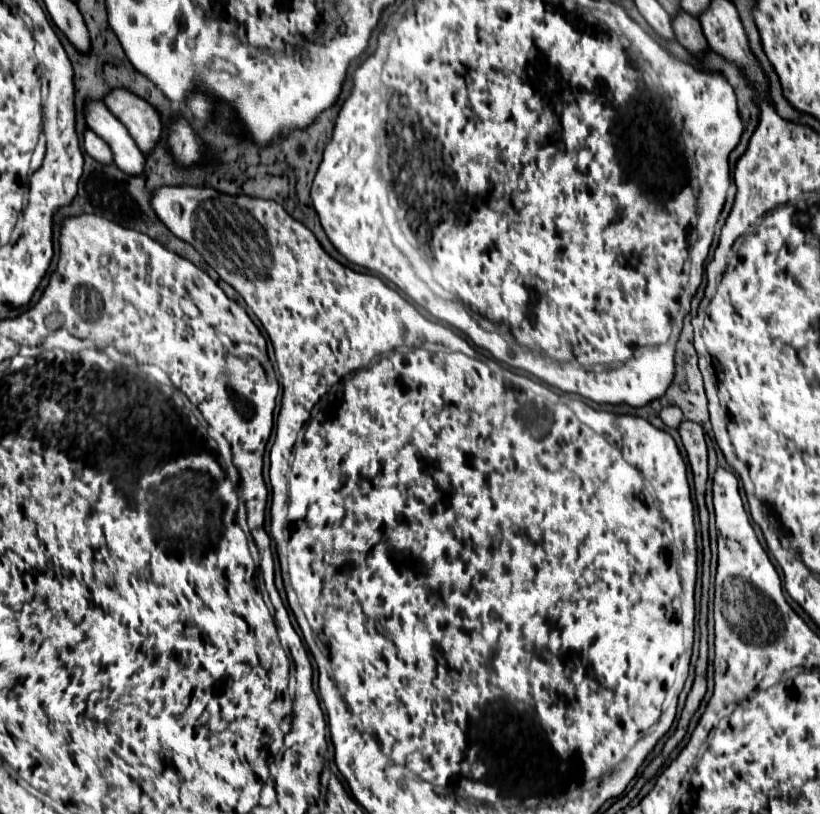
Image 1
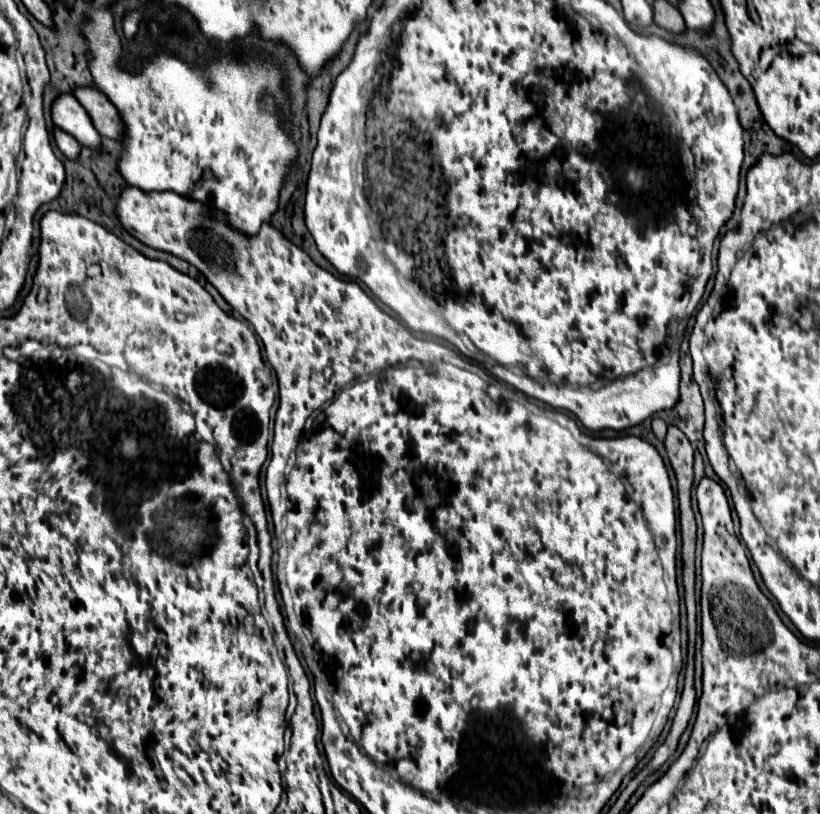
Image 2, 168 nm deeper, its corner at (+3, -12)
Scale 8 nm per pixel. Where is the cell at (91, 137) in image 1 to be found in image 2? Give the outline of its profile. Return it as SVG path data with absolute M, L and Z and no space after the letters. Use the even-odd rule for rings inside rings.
M55 128L55 130L53 130L53 138L55 138L59 150L61 150L69 160L79 160L79 156L81 156L81 144L79 144L73 136L69 136L67 132Z

